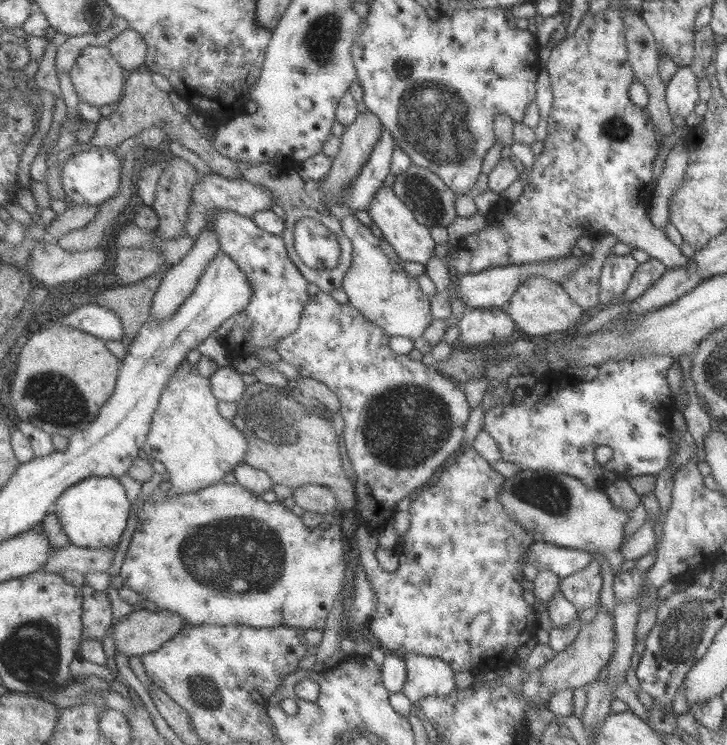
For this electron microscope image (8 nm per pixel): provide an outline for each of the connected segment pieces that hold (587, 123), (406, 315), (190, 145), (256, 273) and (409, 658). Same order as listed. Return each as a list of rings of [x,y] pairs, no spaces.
[[[606,9],[596,14],[591,14],[587,11],[582,16],[573,34],[566,35],[564,39],[561,39],[550,50],[550,55],[548,56],[544,69],[548,73],[552,92],[551,110],[549,110],[549,116],[546,118],[546,137],[542,140],[543,149],[534,157],[533,164],[528,168],[527,180],[522,188],[522,193],[519,198],[514,201],[499,196],[498,200],[491,206],[490,210],[485,215],[485,228],[479,232],[479,250],[477,250],[477,233],[469,234],[469,240],[467,240],[467,236],[464,236],[461,243],[454,249],[452,260],[447,261],[445,259],[447,270],[453,269],[457,276],[461,276],[468,273],[477,273],[481,270],[487,270],[494,266],[545,264],[547,261],[567,258],[571,255],[571,249],[579,236],[593,237],[595,235],[607,233],[611,233],[614,237],[617,237],[618,242],[628,244],[631,249],[638,248],[639,250],[643,250],[649,257],[655,258],[655,260],[659,260],[659,262],[665,264],[665,267],[681,268],[687,266],[687,264],[691,264],[690,258],[682,255],[681,251],[679,251],[679,247],[671,243],[669,239],[665,237],[661,228],[653,226],[648,217],[649,192],[653,186],[651,170],[653,170],[653,160],[655,160],[661,142],[658,142],[660,138],[656,138],[655,136],[655,131],[648,117],[648,112],[646,112],[644,108],[641,109],[636,107],[627,96],[627,87],[634,79],[634,75],[633,71],[631,71],[631,65],[627,62],[624,26],[618,10]]]
[[[355,214],[341,218],[340,227],[352,246],[351,264],[341,282],[347,303],[357,309],[367,321],[378,325],[388,338],[403,336],[415,341],[422,337],[432,320],[429,312],[431,298],[423,295],[415,277],[403,272],[397,261],[383,252],[380,236],[373,227],[359,221]]]
[[[152,71],[130,72],[126,80],[126,92],[118,104],[115,105],[111,116],[103,117],[97,124],[94,136],[87,142],[93,147],[117,147],[121,142],[129,140],[143,132],[150,126],[160,126],[165,130],[168,138],[179,139],[183,146],[196,152],[210,167],[214,174],[227,178],[244,178],[238,164],[228,156],[221,154],[210,141],[203,136],[183,113],[175,111],[175,106],[169,100],[169,92],[155,86]]]
[[[232,210],[218,212],[213,227],[220,236],[222,251],[226,252],[255,286],[255,296],[245,312],[223,323],[214,337],[226,350],[231,361],[254,356],[261,349],[276,351],[279,341],[294,334],[303,317],[303,311],[311,300],[309,282],[294,264],[288,253],[284,235],[274,235],[259,225],[249,216],[241,216]]]
[[[412,652],[405,653],[402,658],[405,663],[406,675],[400,692],[407,697],[411,706],[419,707],[419,701],[426,696],[447,696],[451,690],[455,689],[453,683],[454,670],[443,660],[413,654]]]

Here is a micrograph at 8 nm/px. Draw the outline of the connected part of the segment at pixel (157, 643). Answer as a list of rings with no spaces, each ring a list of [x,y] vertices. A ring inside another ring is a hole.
[[[157,608],[153,610],[139,609],[132,611],[121,618],[112,629],[112,638],[115,648],[128,658],[132,656],[143,656],[150,652],[158,651],[169,640],[177,636],[182,628],[186,626],[186,620],[178,612]]]

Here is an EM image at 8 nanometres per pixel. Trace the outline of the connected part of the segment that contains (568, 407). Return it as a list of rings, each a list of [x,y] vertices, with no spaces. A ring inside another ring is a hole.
[[[639,347],[631,357],[626,357],[622,362],[618,360],[608,360],[598,366],[598,373],[590,380],[584,380],[580,373],[572,371],[567,373],[562,372],[540,372],[536,374],[536,383],[532,386],[526,386],[527,394],[523,397],[523,401],[519,403],[495,404],[493,408],[484,414],[482,429],[493,438],[496,446],[499,448],[500,460],[503,462],[511,462],[519,467],[519,470],[547,470],[555,474],[566,474],[572,476],[577,480],[581,480],[587,488],[598,488],[605,485],[606,481],[612,475],[621,475],[624,477],[636,477],[641,475],[657,475],[660,470],[665,468],[668,464],[670,452],[670,434],[671,422],[670,418],[673,412],[676,411],[676,404],[674,403],[674,395],[669,390],[669,385],[666,379],[666,374],[669,365],[673,362],[669,355],[655,355],[651,356],[649,351],[645,351],[643,347]],[[597,446],[609,446],[612,452],[612,458],[605,464],[599,464],[593,459],[593,450]]]

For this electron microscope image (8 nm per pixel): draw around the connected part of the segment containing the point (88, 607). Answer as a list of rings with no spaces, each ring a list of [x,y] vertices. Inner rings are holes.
[[[84,586],[84,611],[82,621],[84,624],[83,638],[103,640],[113,624],[113,610],[111,610],[111,597],[106,591],[95,591]]]

